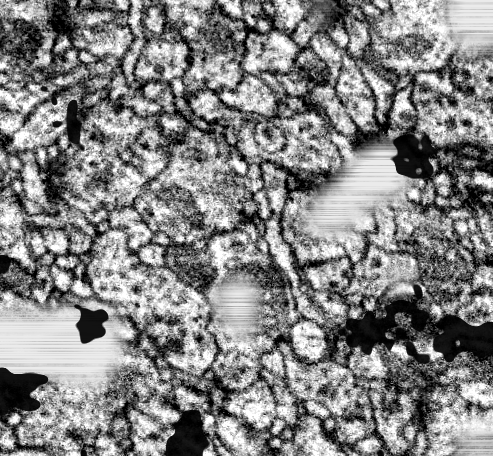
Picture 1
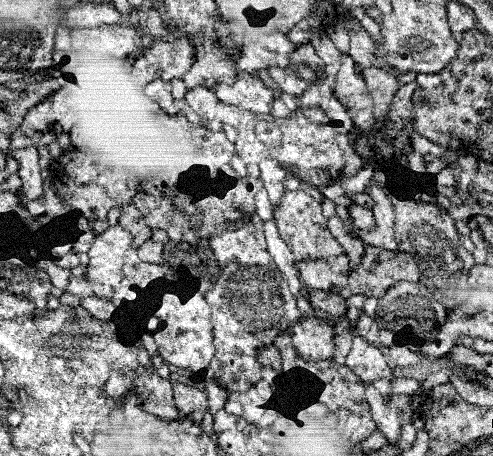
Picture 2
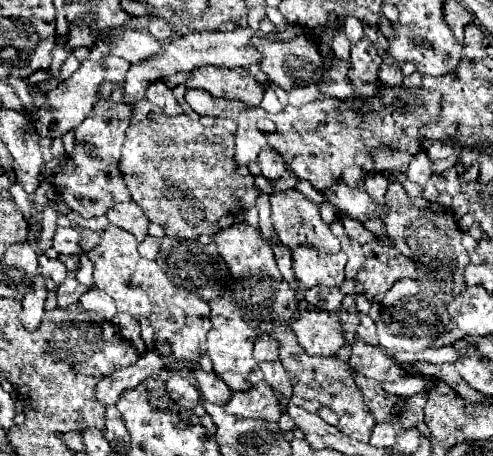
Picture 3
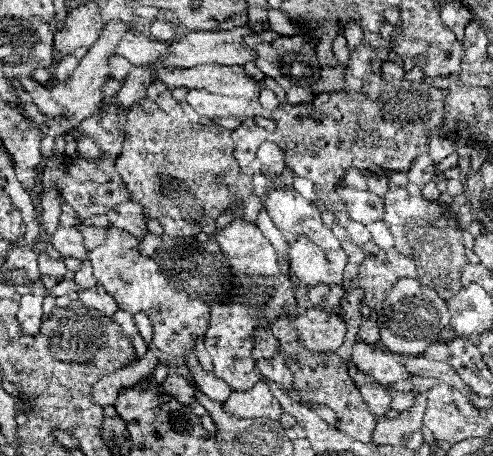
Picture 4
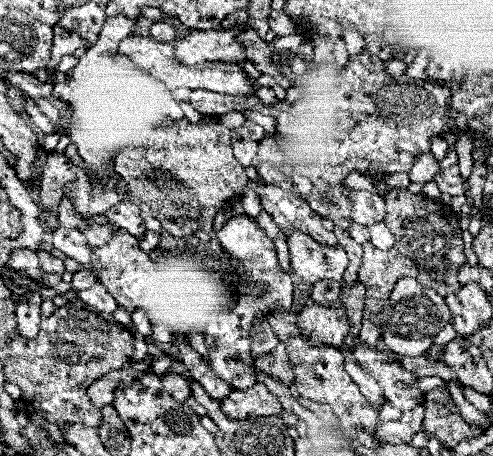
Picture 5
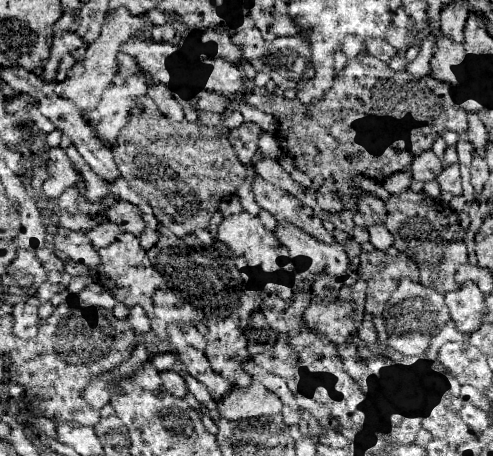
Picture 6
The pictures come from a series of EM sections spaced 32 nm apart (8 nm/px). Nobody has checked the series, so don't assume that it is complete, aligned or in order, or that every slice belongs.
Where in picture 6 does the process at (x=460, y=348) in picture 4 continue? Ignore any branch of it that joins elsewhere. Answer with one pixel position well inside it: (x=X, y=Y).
(x=468, y=364)

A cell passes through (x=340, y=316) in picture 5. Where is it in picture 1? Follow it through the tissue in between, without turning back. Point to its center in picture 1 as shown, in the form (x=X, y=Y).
(x=308, y=341)

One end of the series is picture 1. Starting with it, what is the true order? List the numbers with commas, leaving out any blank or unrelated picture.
1, 2, 3, 4, 5, 6

